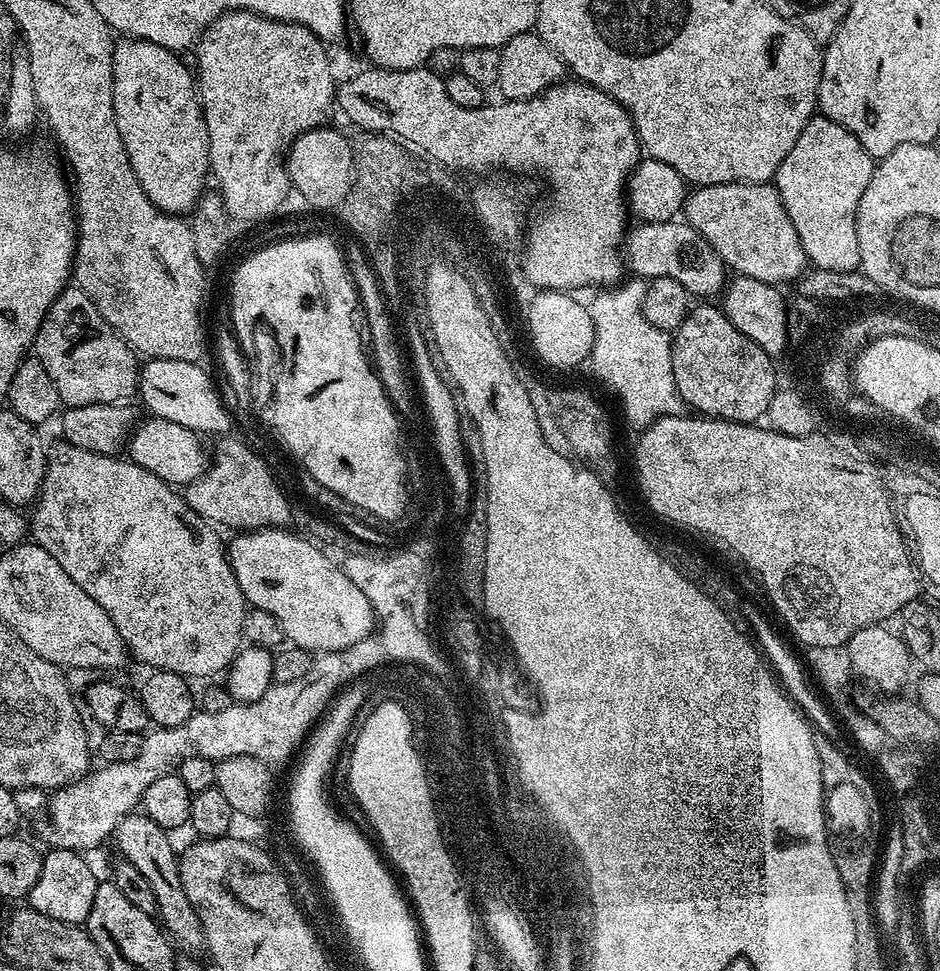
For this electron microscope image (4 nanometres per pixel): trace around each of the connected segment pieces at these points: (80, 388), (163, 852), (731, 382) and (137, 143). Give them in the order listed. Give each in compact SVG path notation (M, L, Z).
M79 286L65 288L50 306L36 335L34 356L42 362L42 366L46 366L46 374L54 378L54 386L58 386L58 394L65 405L77 408L91 404L119 404L131 401L131 396L137 395L140 383L137 353L121 341L106 318L102 318L98 306L94 306L92 299Z
M137 810L132 815L120 819L114 833L114 841L116 840L117 846L120 847L119 855L134 862L134 866L138 866L138 871L146 878L146 882L150 882L150 890L154 890L156 899L158 920L165 933L179 947L181 944L184 950L203 949L204 931L196 909L193 908L190 898L186 898L186 890L180 881L178 852L172 849L172 840L168 836L171 835L165 828L155 824L150 817L144 815L143 811Z
M704 302L701 308L693 307L689 311L687 318L682 322L682 326L672 336L672 369L674 370L674 382L676 389L680 395L681 401L689 404L693 413L718 420L733 420L736 416L736 386L746 386L746 366L754 366L754 350L760 349L756 343L746 334L742 334L742 330L738 330L734 326L734 322L730 322L730 318L726 318L726 314L719 308L711 308L711 303Z
M132 37L119 39L112 49L114 114L123 148L143 192L157 209L167 214L172 210L182 210L192 202L198 192L200 178L206 174L206 134L192 100L198 93L198 86L191 69L188 70L180 59L177 53L157 43Z

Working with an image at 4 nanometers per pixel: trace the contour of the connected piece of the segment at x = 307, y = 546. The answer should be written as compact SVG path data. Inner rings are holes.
M257 528L233 535L236 537L226 551L245 601L266 610L266 614L274 614L285 637L295 647L313 654L343 653L344 648L362 643L371 632L373 635L374 613L366 595L347 577L343 567L323 552L323 547L288 531Z

